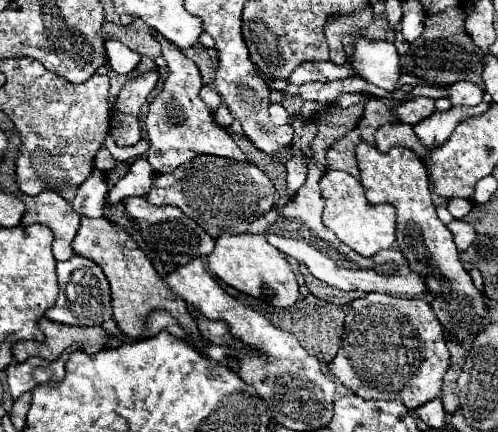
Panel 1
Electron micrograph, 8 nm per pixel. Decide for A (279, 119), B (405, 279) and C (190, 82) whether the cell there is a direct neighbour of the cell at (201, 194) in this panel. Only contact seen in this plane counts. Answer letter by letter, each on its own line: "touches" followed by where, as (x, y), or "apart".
A: apart
B: touches (258, 218)
C: touches (199, 155)

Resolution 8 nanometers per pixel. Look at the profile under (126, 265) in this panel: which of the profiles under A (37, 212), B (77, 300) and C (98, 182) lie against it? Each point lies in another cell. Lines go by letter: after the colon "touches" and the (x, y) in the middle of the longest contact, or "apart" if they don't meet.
A: touches (75, 235)
B: touches (104, 275)
C: touches (92, 218)

